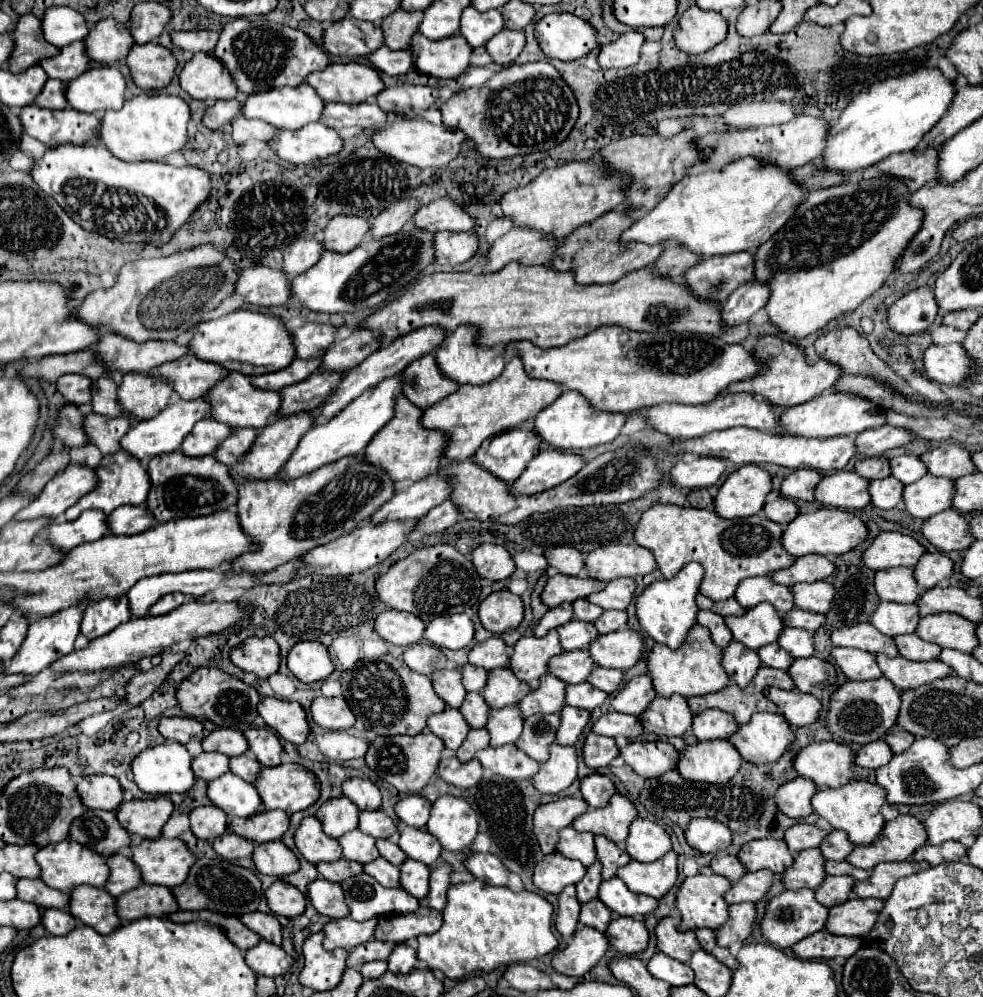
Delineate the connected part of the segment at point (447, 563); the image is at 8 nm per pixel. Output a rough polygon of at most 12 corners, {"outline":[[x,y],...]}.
{"outline":[[449,544],[413,550],[375,590],[389,608],[465,612],[481,594],[467,556]]}

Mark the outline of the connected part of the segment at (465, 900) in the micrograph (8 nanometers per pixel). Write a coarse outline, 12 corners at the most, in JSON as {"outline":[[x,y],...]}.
{"outline":[[451,884],[417,958],[451,980],[557,948],[529,890]]}

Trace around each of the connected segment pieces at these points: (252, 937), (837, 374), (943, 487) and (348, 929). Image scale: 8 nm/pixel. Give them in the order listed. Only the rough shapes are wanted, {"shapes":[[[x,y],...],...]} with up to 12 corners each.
{"shapes":[[[211,910],[167,916],[173,922],[203,920],[227,930],[227,938],[243,952],[259,944],[259,936],[235,916]],[[759,338],[769,368],[725,392],[751,392],[795,406],[833,388],[843,370],[811,364],[801,346]],[[925,474],[903,488],[913,518],[951,508],[953,480]],[[377,918],[331,920],[323,926],[325,950],[371,940]]]}

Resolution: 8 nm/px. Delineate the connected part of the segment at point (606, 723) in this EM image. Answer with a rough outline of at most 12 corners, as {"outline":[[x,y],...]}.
{"outline":[[607,712],[591,730],[633,740],[643,732],[635,716]]}

